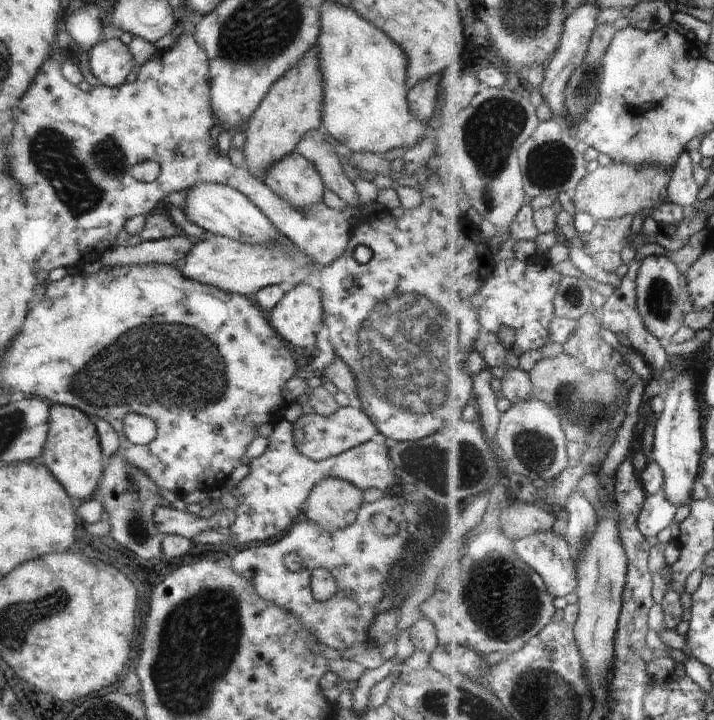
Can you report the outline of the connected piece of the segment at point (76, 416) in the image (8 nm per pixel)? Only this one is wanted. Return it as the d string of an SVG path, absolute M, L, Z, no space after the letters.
M51 404L48 436L39 461L51 471L72 499L86 500L97 495L105 459L92 418L74 407Z

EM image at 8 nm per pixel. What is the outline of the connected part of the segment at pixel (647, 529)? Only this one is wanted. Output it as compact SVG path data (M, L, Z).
M664 490L658 494L649 494L638 518L638 526L646 536L658 536L668 526L674 524L678 506L668 500Z

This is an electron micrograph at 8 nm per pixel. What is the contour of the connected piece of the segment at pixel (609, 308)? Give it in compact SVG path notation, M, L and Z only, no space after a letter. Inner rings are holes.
M638 254L632 263L624 270L622 273L622 284L616 289L615 293L608 298L601 310L601 316L606 328L609 328L618 336L620 334L628 336L628 340L632 342L632 349L636 352L640 352L655 369L662 371L669 368L673 360L666 354L666 343L658 339L647 328L643 316L638 310L637 280L645 258L645 254Z

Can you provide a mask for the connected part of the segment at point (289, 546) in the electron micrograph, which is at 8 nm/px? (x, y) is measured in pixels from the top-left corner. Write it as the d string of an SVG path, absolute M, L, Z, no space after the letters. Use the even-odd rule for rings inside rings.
M388 495L373 503L363 503L352 526L332 532L324 532L310 520L296 522L277 542L240 550L227 559L227 565L250 582L262 600L292 612L318 642L344 652L356 644L370 642L368 630L377 615L375 609L389 589L389 579L412 532L401 505L401 500ZM376 514L388 516L398 526L398 532L392 536L378 534L372 524ZM291 553L302 559L302 567L297 571L289 570L284 564L285 557ZM320 567L328 570L336 581L336 593L325 602L315 600L310 590L310 574Z

